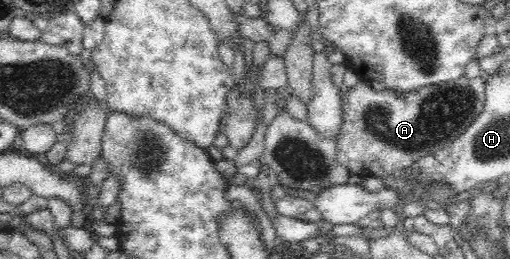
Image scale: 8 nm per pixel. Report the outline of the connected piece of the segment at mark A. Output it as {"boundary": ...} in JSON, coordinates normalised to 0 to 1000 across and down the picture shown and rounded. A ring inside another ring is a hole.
{"boundary":[[[910,290],[886,317],[833,332],[808,363],[782,363],[751,347],[735,355],[716,328],[716,309],[676,355],[671,378],[676,475],[659,544],[661,618],[688,676],[722,672],[782,691],[788,668],[820,614],[888,552],[947,429],[953,386],[953,297],[918,301]]]}

